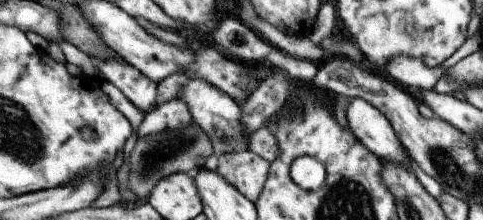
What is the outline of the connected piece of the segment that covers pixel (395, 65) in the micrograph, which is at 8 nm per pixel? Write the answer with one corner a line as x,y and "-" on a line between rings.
408,56
390,58
384,66
394,81
398,81
400,85
417,87
419,90
432,89
435,81
447,70
426,67
421,59

